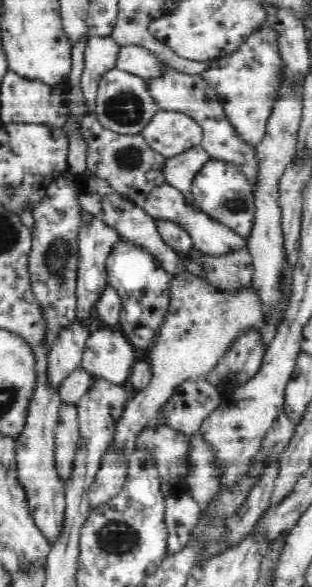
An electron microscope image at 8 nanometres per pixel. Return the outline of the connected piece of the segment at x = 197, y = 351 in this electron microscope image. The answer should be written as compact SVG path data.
M192 275L188 278L181 278L176 282L172 280L172 283L170 313L168 313L168 319L166 319L166 323L162 327L162 334L158 334L155 339L158 342L157 349L154 354L149 354L152 367L151 381L144 389L131 397L121 421L118 421L118 425L115 427L115 436L109 447L109 451L115 457L121 457L121 459L128 460L128 457L132 455L136 448L138 437L140 437L146 427L149 427L149 423L153 420L155 413L166 403L172 395L173 389L184 380L197 375L206 375L209 369L216 365L216 361L228 351L228 347L232 345L231 341L235 338L235 335L241 329L259 324L259 319L261 318L261 313L259 313L260 302L258 302L258 298L256 298L256 294L252 292L252 289L243 292L241 295L226 298L226 296L220 295L214 288L206 286L202 280Z

